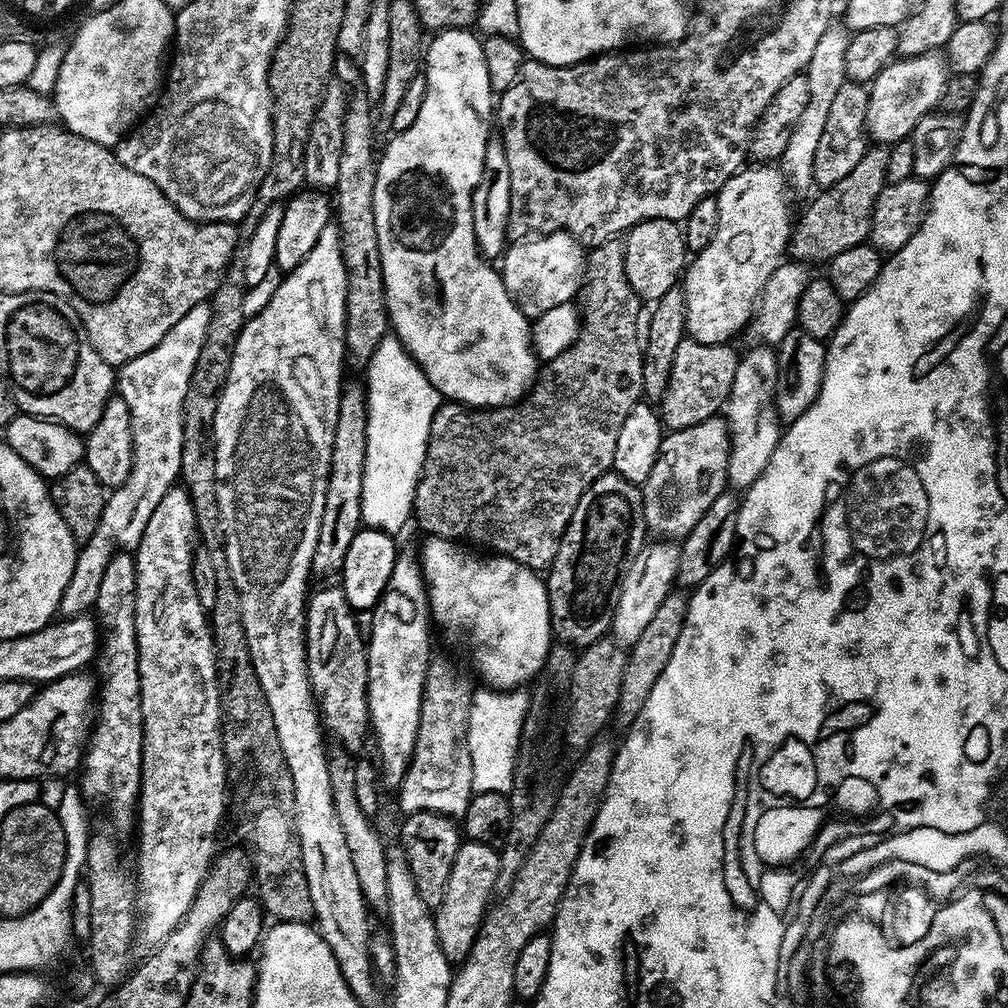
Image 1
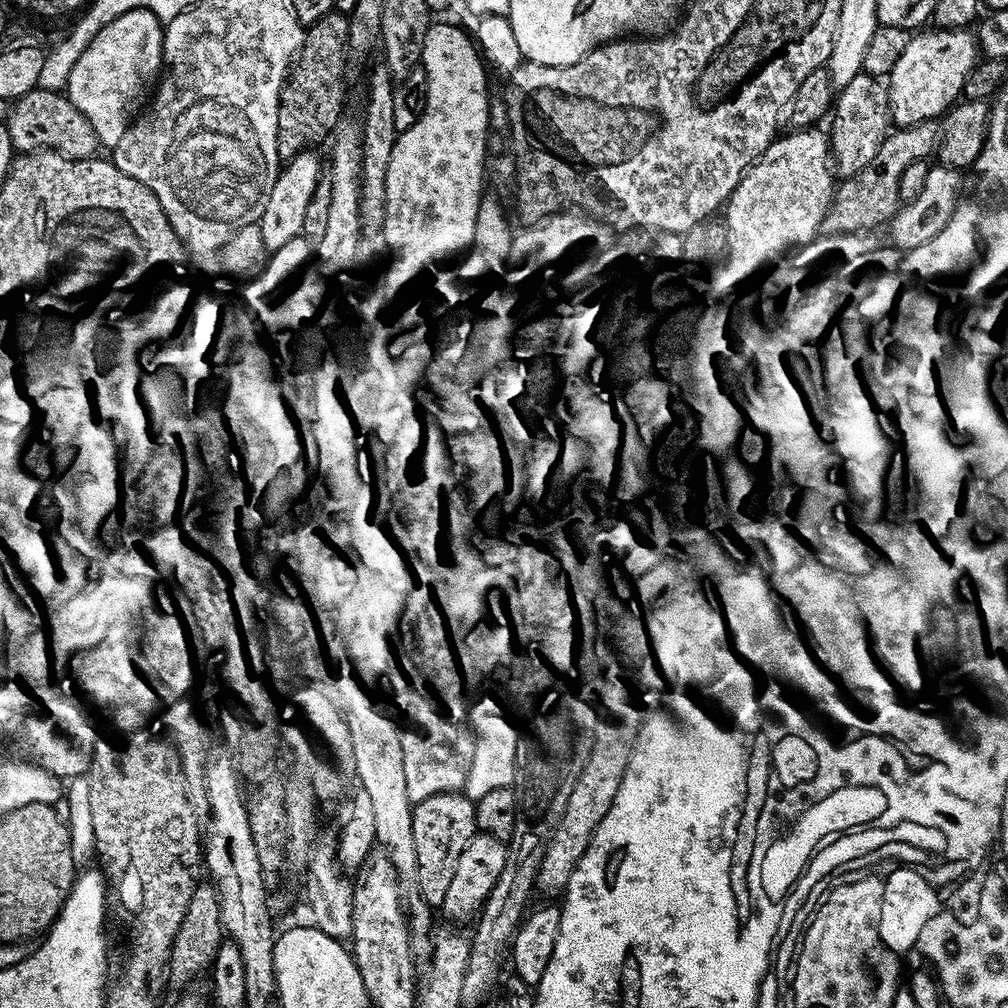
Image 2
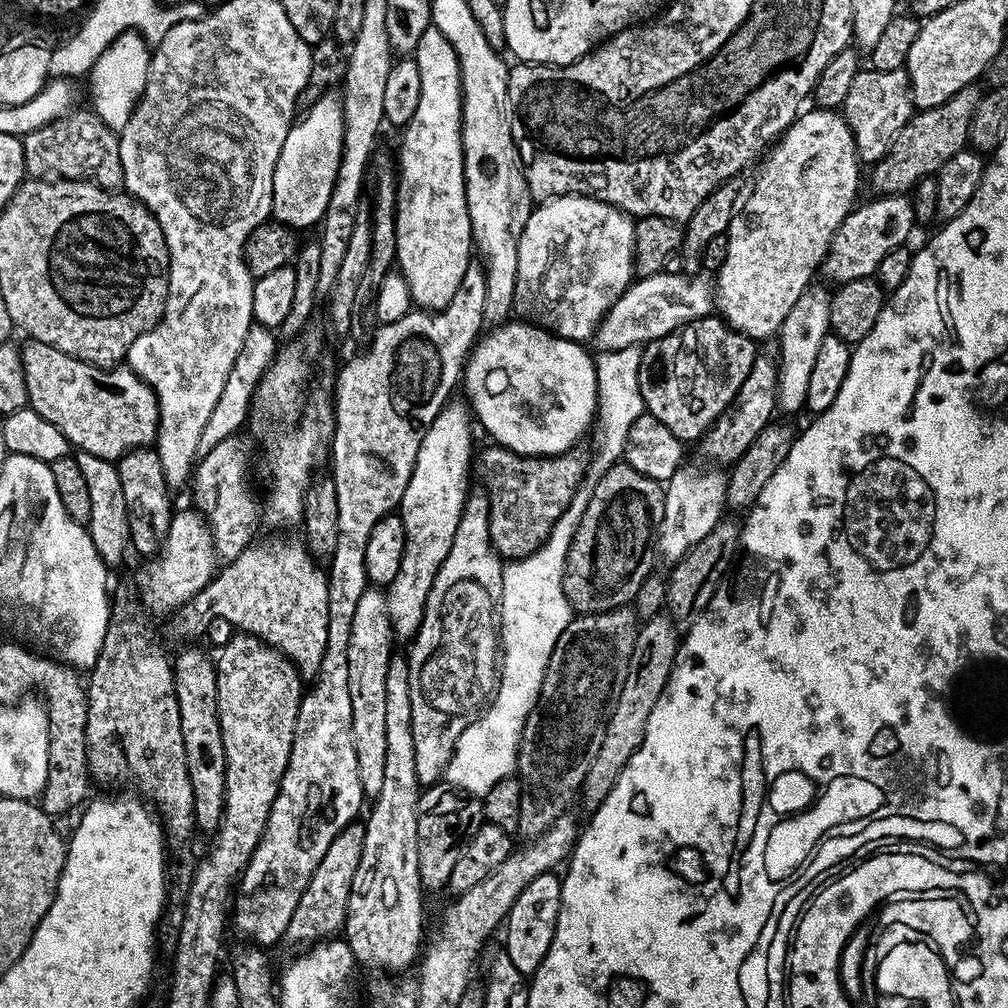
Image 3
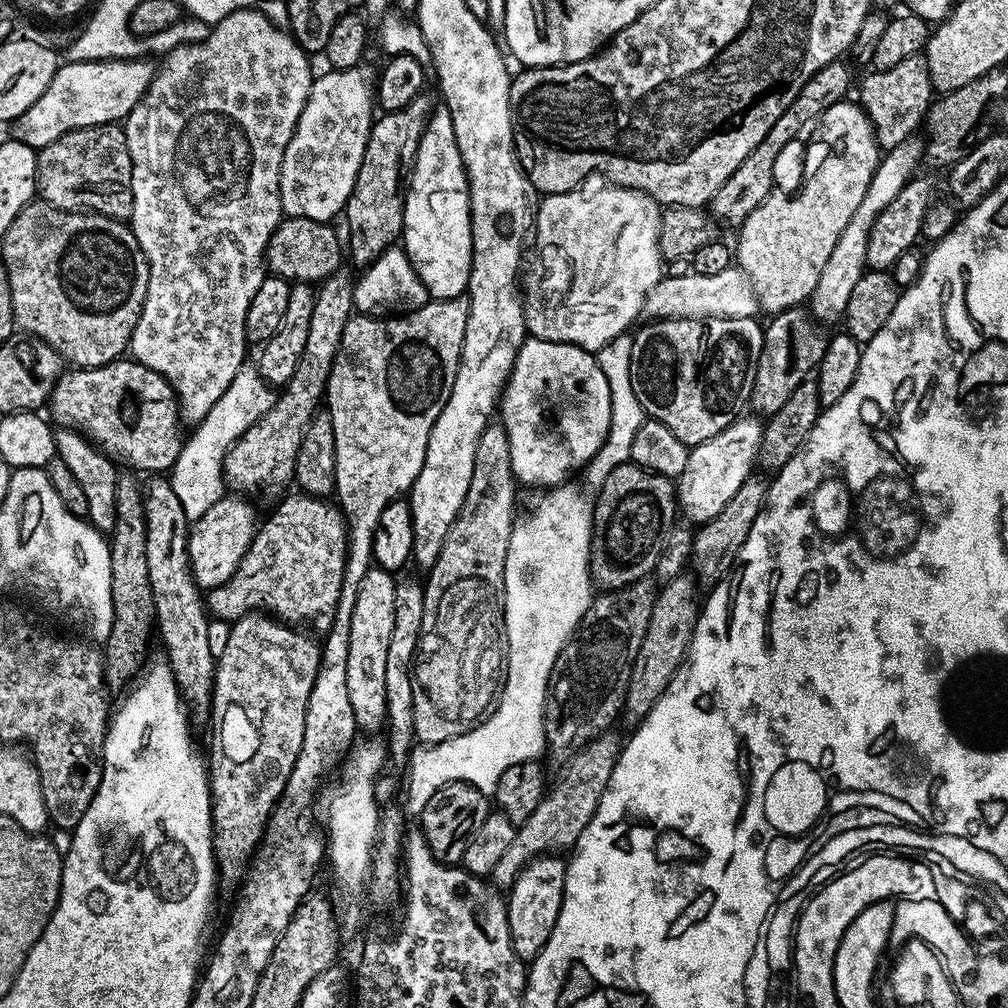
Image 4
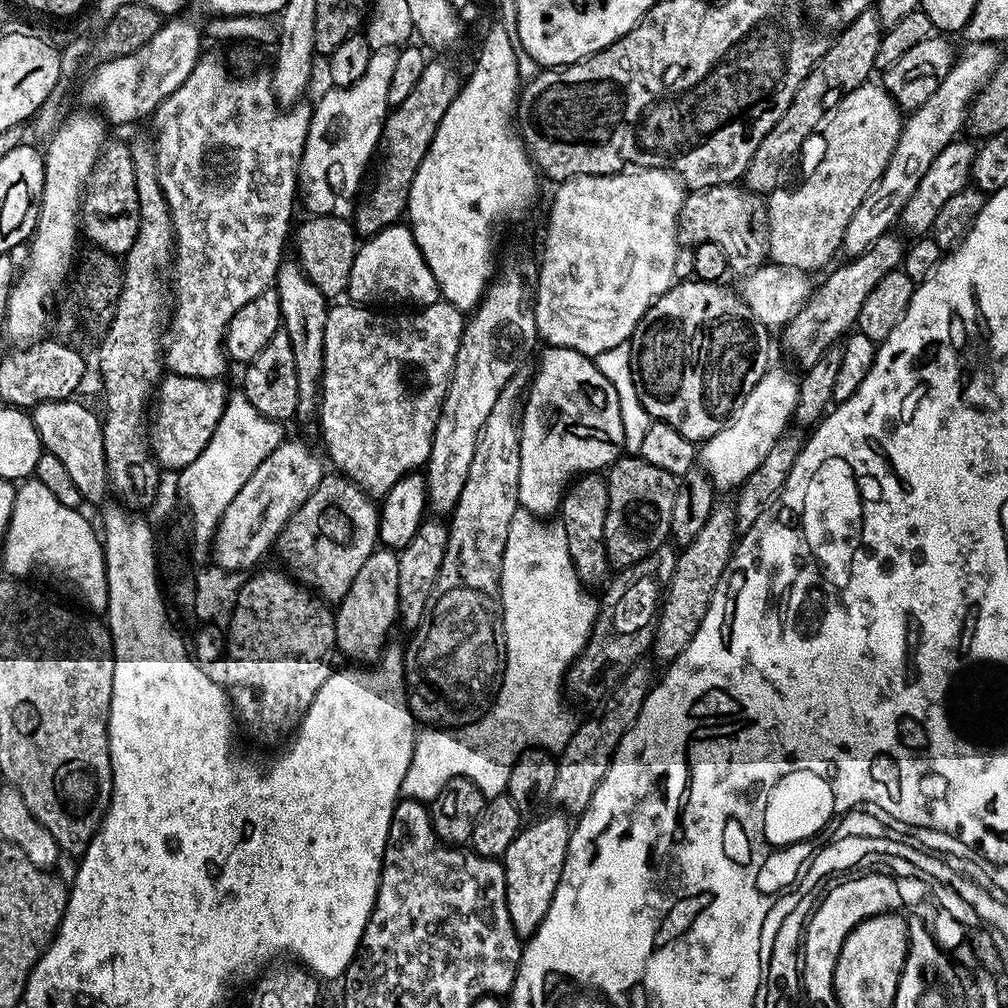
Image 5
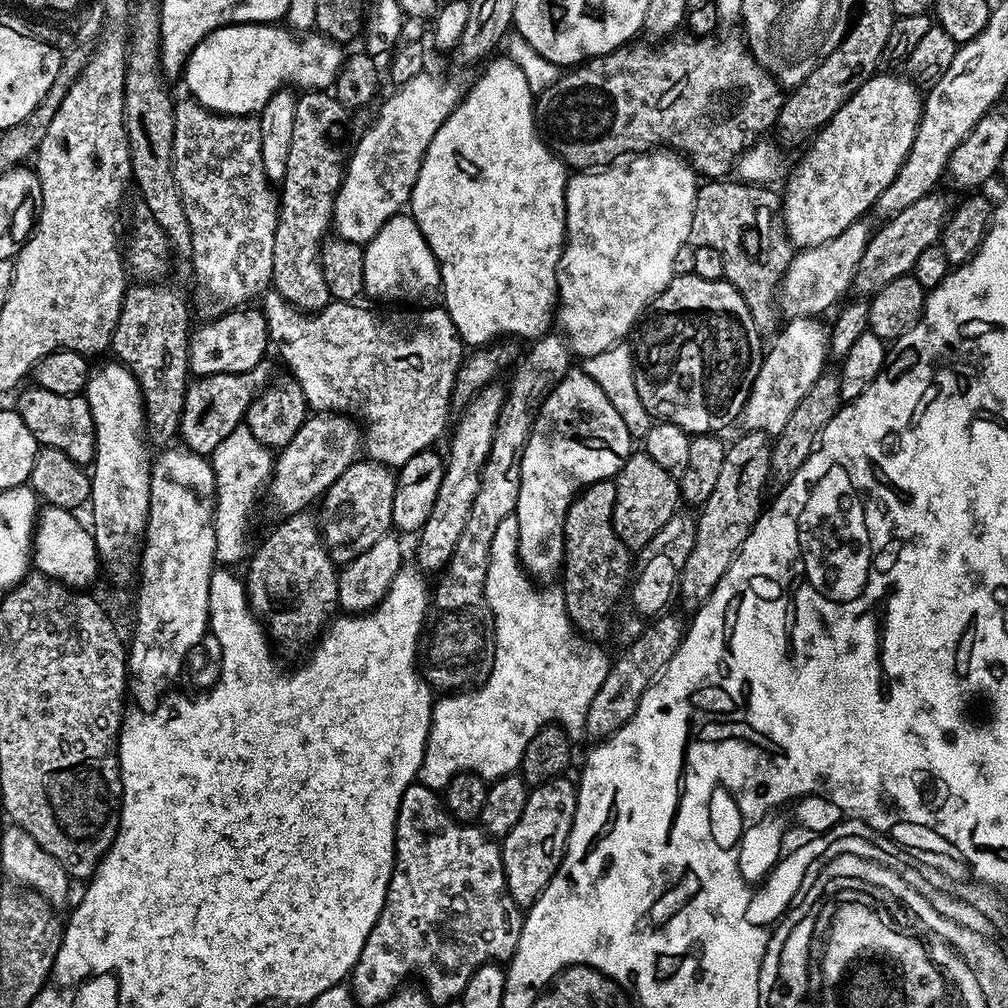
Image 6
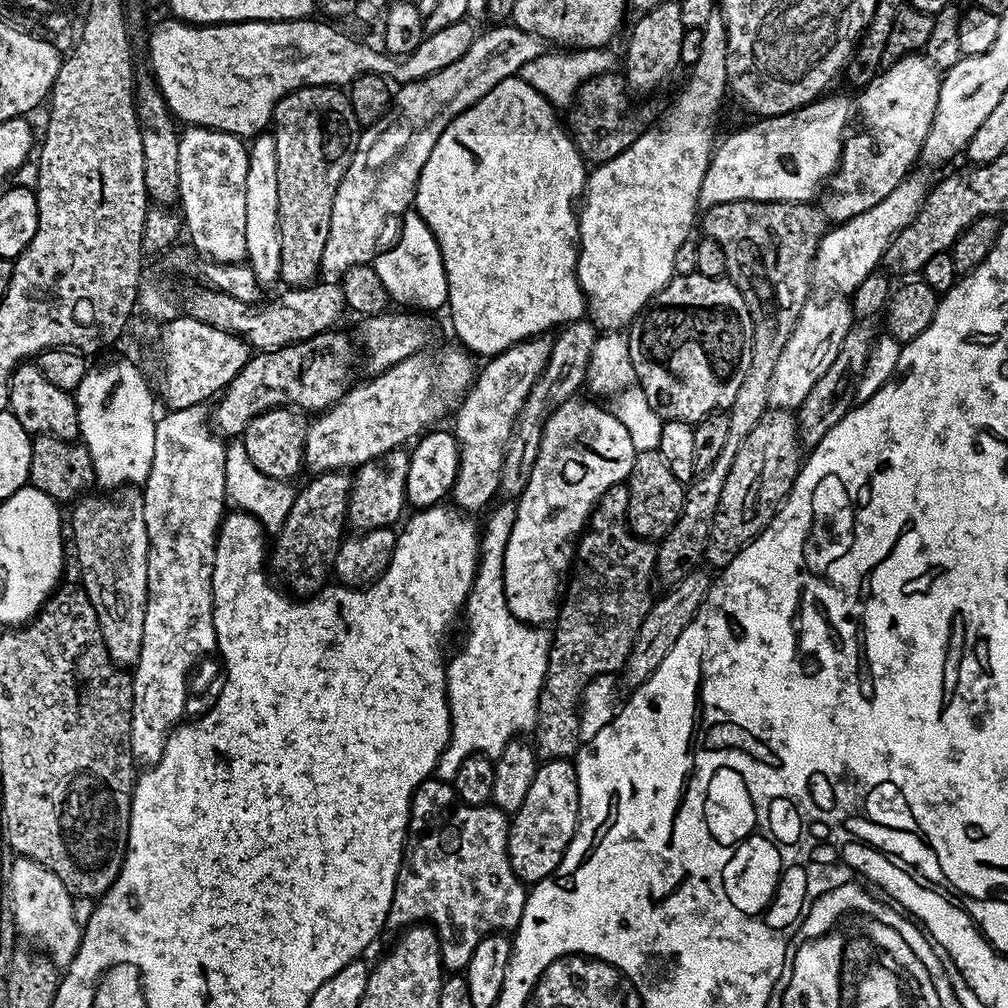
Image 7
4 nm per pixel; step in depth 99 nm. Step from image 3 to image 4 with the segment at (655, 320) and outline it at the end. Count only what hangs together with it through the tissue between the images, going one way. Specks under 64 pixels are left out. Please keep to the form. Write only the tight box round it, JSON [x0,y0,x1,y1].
[643,266,758,321]

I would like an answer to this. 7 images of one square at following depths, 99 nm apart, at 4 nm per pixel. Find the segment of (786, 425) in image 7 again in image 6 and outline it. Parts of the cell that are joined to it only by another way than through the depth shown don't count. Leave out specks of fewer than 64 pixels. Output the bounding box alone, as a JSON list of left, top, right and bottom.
[678,430,773,610]

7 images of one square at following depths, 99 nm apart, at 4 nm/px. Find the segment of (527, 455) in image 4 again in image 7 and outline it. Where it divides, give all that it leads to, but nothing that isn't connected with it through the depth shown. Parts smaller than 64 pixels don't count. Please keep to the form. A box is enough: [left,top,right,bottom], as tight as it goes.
[504,398,637,626]

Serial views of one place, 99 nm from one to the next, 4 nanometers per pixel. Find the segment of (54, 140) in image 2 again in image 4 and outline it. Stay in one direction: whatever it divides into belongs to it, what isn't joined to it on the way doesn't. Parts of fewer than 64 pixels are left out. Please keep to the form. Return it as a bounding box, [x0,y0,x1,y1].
[36,123,132,221]

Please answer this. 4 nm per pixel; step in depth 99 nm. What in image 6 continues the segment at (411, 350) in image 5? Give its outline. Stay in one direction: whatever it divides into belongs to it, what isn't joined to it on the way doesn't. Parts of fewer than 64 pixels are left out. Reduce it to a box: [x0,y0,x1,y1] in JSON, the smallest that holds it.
[262,290,466,470]

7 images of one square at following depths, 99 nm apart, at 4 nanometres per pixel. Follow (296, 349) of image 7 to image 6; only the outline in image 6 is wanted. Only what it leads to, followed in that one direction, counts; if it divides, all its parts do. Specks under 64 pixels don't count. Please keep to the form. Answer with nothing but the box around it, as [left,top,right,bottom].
[178,362,273,457]

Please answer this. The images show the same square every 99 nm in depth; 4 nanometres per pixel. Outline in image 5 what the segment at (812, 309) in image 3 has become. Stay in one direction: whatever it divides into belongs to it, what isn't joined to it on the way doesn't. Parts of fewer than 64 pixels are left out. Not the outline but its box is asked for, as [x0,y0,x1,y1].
[843,44,1001,257]

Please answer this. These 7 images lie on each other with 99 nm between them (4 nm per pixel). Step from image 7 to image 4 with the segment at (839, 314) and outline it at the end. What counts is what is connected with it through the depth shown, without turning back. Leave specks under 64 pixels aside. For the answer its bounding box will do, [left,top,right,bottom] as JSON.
[675,419,762,525]

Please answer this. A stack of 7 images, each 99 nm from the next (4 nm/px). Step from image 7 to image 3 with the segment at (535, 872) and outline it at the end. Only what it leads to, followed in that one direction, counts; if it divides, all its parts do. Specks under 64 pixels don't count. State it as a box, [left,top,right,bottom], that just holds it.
[502,871,562,978]

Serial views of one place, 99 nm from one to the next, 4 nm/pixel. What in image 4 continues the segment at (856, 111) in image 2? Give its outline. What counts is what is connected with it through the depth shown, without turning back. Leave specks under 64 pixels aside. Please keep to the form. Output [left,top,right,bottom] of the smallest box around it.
[858,54,934,150]

